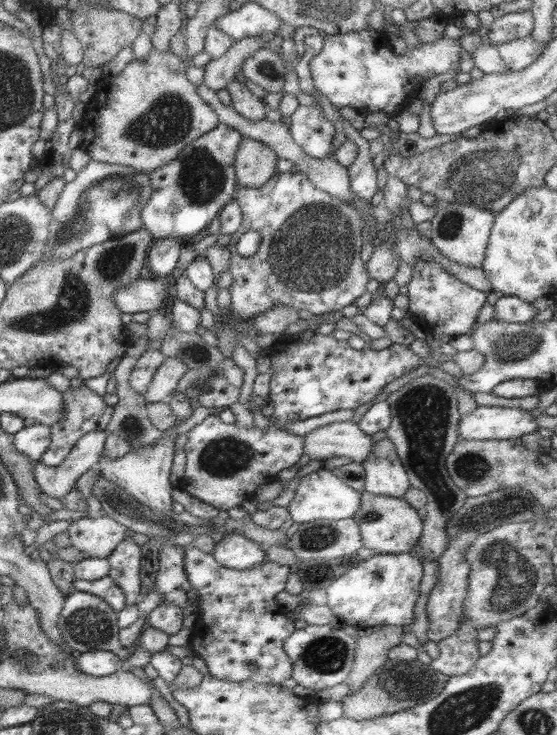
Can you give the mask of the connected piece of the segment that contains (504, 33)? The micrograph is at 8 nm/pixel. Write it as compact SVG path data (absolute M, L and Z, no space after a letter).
M510 10L509 13L498 16L488 28L487 41L498 45L513 39L524 38L532 32L534 20L532 12Z

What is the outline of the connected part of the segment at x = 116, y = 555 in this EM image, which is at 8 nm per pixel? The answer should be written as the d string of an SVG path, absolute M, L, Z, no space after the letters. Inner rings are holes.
M127 534L115 548L111 550L107 558L110 564L107 576L110 576L115 584L125 595L125 607L141 601L140 591L140 562L142 559L140 546Z

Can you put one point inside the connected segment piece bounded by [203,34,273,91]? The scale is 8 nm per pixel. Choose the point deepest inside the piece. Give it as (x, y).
(218, 73)

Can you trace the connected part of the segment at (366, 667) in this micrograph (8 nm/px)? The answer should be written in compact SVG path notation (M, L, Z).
M383 626L382 629L367 636L358 636L354 641L355 654L347 676L342 680L347 684L347 695L362 688L367 679L385 664L390 648L401 643L403 635L399 626Z

